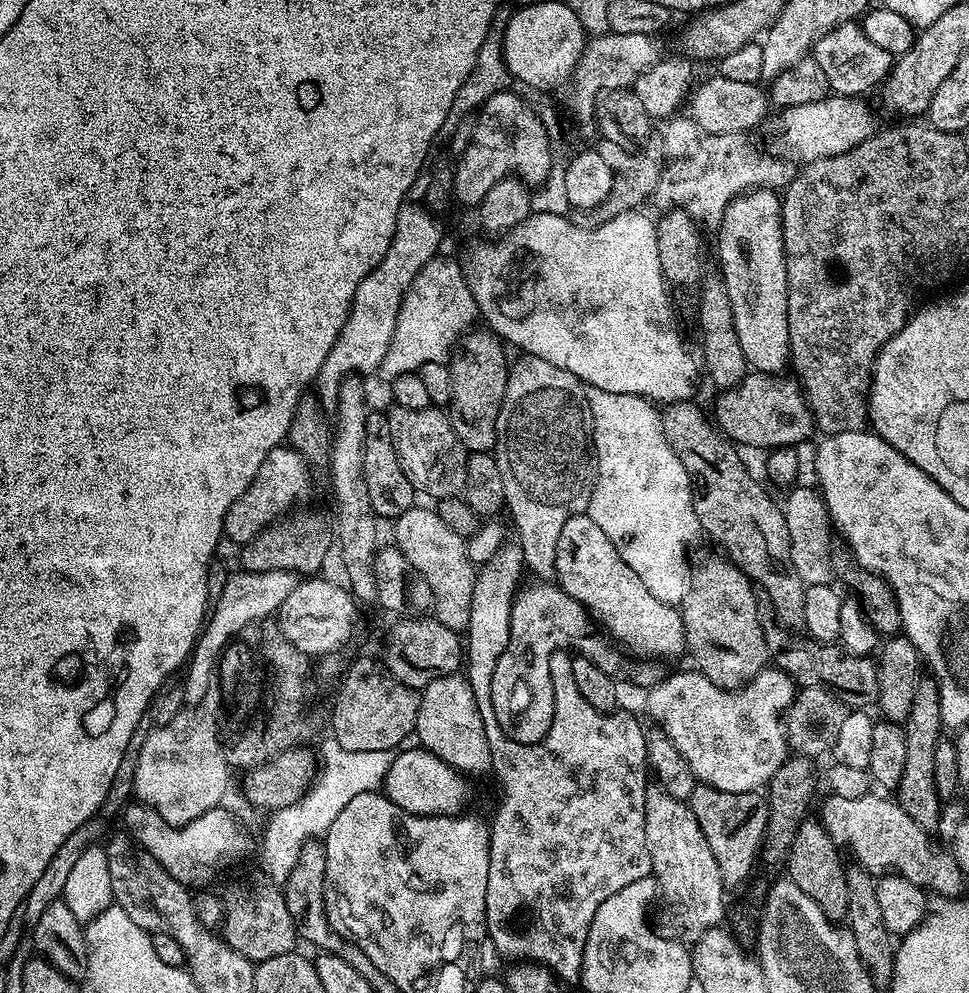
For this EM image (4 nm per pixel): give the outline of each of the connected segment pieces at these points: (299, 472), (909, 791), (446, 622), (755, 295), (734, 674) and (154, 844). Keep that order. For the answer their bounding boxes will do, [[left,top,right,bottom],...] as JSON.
[[224,446,312,546],[898,678,942,834],[392,506,477,629],[716,188,792,374],[678,558,770,690],[123,802,248,890]]

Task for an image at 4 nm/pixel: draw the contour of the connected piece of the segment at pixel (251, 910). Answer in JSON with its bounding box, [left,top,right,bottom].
[222,874,298,962]

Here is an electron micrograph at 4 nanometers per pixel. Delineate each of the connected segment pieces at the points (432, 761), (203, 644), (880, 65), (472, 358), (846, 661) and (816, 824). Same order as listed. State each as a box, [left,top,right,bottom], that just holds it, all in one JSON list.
[[382,747,468,816],[182,570,298,706],[814,22,894,97],[446,330,510,453],[775,643,878,710],[786,818,848,921]]

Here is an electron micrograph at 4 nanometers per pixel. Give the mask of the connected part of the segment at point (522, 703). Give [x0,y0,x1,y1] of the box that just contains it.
[490,578,590,744]

